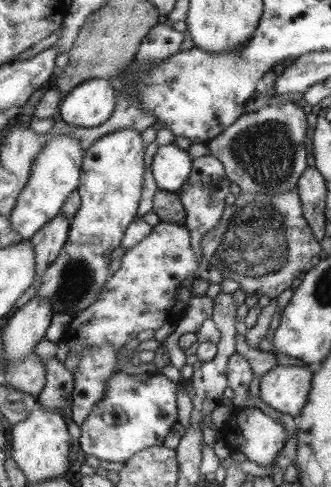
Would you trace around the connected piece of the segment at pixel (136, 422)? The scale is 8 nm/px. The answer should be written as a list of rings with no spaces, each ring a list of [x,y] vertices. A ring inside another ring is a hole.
[[[115,372],[106,385],[103,399],[95,405],[89,418],[80,426],[82,453],[101,461],[125,465],[139,451],[163,445],[169,429],[177,424],[177,382],[169,376]]]

